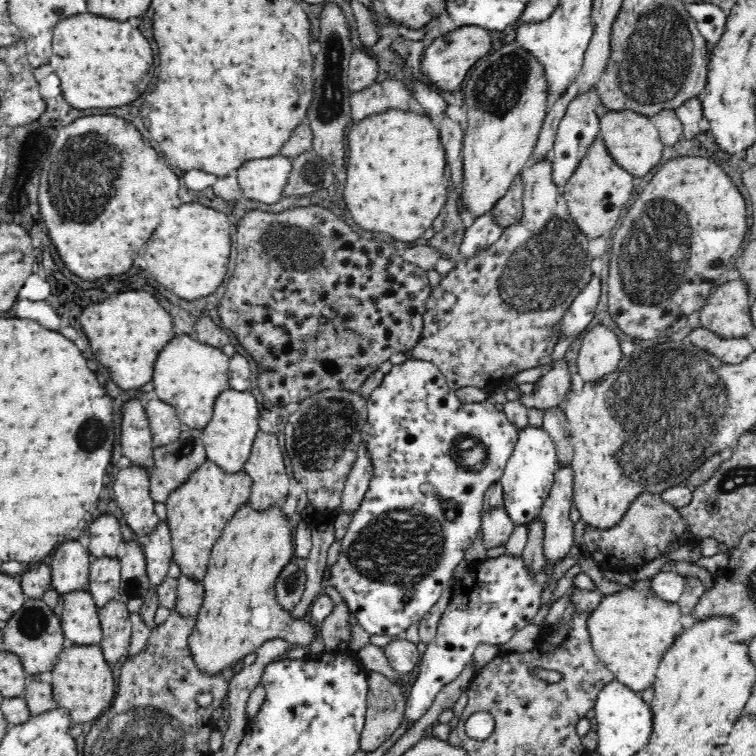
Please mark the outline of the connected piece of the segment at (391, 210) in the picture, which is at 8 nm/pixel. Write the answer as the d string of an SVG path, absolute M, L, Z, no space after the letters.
M386 110L382 114L374 114L360 119L358 124L354 124L348 132L348 166L346 168L346 181L344 184L343 198L344 205L350 210L353 220L368 232L382 232L394 238L397 242L414 242L422 237L422 234L432 226L434 218L441 213L448 198L448 180L444 178L444 170L448 167L445 148L442 145L440 132L434 126L433 119L428 115L418 115L412 111L406 110Z

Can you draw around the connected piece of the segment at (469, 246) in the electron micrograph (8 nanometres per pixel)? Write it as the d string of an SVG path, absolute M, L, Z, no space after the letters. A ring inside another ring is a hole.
M489 213L477 217L473 224L465 230L463 241L459 248L459 255L463 258L472 258L480 250L490 248L503 233L504 228L495 222L495 216Z

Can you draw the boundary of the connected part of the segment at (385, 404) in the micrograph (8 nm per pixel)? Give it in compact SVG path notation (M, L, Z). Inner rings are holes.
M408 359L401 364L392 366L391 370L386 374L386 376L384 376L382 382L370 393L370 396L367 399L367 420L363 424L361 430L361 442L364 442L364 445L366 445L366 449L368 449L368 453L370 453L370 459L372 459L372 467L374 467L374 470L372 470L372 479L370 480L368 491L366 492L362 503L360 503L360 507L353 513L354 518L352 518L352 522L350 522L350 528L348 528L348 531L341 540L342 547L340 549L338 562L329 568L329 577L326 579L326 583L328 585L334 585L334 587L338 589L338 592L340 592L343 598L342 600L344 600L346 606L350 607L349 612L353 616L353 619L357 624L364 628L365 632L368 632L371 635L376 634L376 636L382 636L382 634L384 634L384 636L399 635L403 637L406 630L412 624L417 624L422 620L434 604L436 604L436 601L442 594L442 590L445 587L446 582L452 578L455 568L465 562L464 553L468 548L471 548L475 537L478 536L478 532L481 531L481 514L483 504L485 502L485 493L488 488L491 488L492 484L496 484L496 482L501 480L505 466L508 464L508 460L516 446L516 442L518 442L518 432L520 432L520 429L518 429L516 425L512 424L512 422L508 420L508 417L506 417L506 414L504 414L504 411L498 410L494 405L494 402L491 402L490 400L475 402L472 404L459 403L455 390L450 388L450 385L447 383L447 378L443 372L435 364L426 362L425 360Z

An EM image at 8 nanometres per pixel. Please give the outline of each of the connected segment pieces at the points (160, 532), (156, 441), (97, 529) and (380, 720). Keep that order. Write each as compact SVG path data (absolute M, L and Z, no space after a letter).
M166 522L156 524L154 532L150 534L150 542L144 546L143 553L150 584L158 586L168 576L168 568L173 562L171 534Z
M152 399L145 406L149 427L153 438L153 447L172 444L182 432L182 421L176 409L160 399Z
M113 515L100 516L90 524L90 554L97 558L115 558L120 542L123 542L120 523Z
M367 671L368 692L365 725L359 740L359 749L364 752L376 750L403 722L407 697L402 692L401 683L396 683L380 672Z

